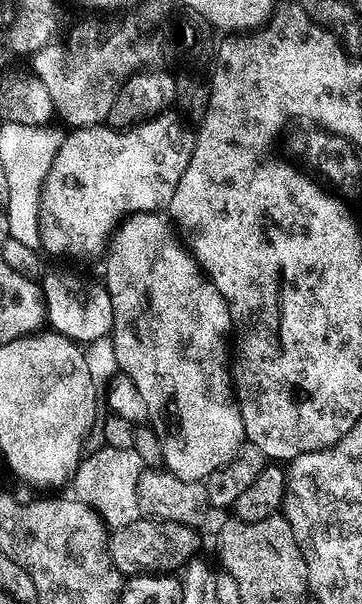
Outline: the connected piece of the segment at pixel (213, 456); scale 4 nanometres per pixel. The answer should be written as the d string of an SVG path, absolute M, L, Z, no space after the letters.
M133 212L123 217L106 241L106 256L107 277L105 277L105 283L109 298L113 302L113 326L111 327L110 338L116 352L118 371L122 375L128 376L133 382L133 386L137 386L141 398L145 398L147 420L155 429L157 438L160 439L161 450L163 451L162 463L165 465L166 471L177 474L177 478L182 480L206 481L207 476L213 474L213 470L221 470L221 466L225 466L225 462L233 459L239 447L245 443L243 423L241 422L239 405L235 403L229 371L229 337L232 335L229 306L225 302L225 298L221 298L217 286L213 286L213 282L203 275L203 269L181 243L176 229L166 215L157 212Z

